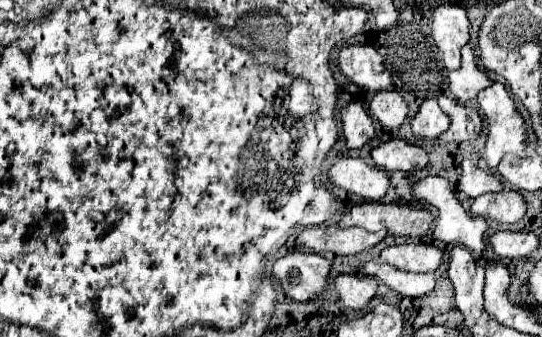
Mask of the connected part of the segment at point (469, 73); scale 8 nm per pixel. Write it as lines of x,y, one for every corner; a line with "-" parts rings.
463,47
461,55
463,55
461,69
449,71
447,79
449,79
449,91
451,91
451,95
457,101
467,103
467,101
475,99
477,93
483,91
485,87
489,87
493,81
487,77
487,73
483,69
479,69
477,57
475,57
475,53
473,53
471,47

